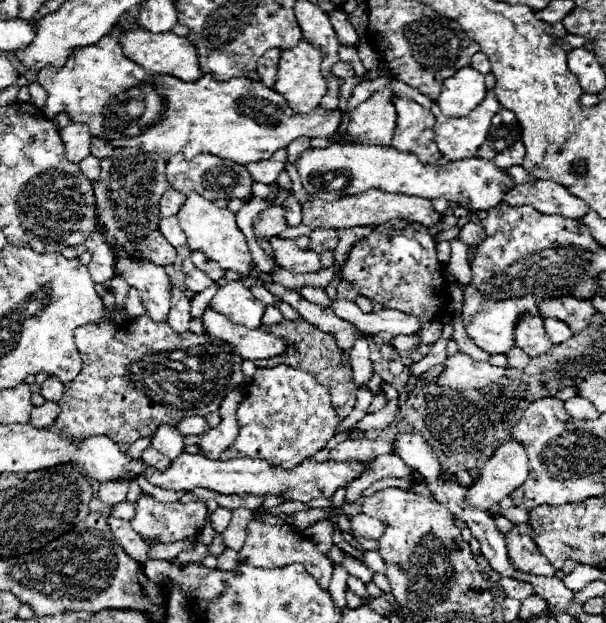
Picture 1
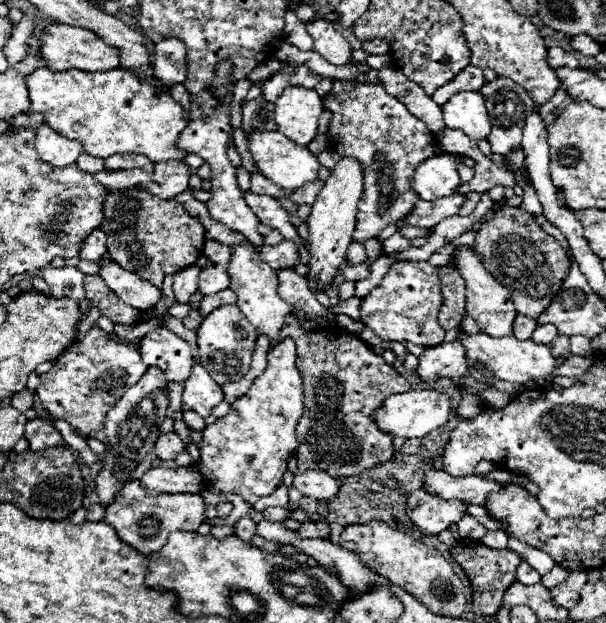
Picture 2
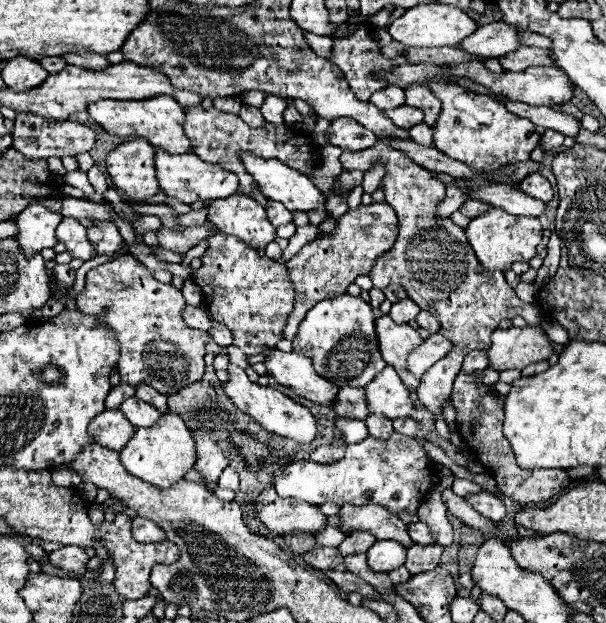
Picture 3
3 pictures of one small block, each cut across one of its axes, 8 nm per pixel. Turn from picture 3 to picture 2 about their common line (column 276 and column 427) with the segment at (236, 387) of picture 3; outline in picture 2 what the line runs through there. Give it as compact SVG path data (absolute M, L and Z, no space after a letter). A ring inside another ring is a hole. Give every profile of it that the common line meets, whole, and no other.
M412 390L404 394L392 394L390 398L386 398L382 402L382 408L374 410L372 422L376 422L376 426L382 432L394 438L410 440L410 438L422 438L432 430L444 426L448 422L448 416L450 416L450 400L446 394L436 390Z

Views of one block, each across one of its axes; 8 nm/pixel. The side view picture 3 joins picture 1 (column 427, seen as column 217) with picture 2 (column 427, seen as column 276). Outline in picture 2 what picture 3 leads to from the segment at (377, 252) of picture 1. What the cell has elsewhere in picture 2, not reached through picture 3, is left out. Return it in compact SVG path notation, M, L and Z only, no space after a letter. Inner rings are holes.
M398 262L390 266L384 280L362 302L360 320L382 340L408 340L418 346L438 344L444 340L444 330L438 326L440 306L442 292L436 266L428 262Z

